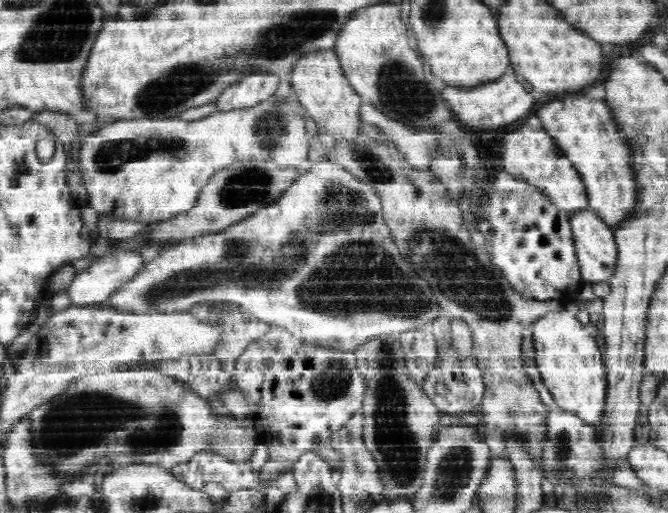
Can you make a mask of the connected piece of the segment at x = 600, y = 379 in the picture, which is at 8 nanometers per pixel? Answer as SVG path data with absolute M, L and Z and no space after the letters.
M567 307L537 318L532 324L532 342L536 364L546 388L558 406L576 413L588 424L599 424L607 405L607 374L605 357L602 356L596 337L576 318L576 312Z

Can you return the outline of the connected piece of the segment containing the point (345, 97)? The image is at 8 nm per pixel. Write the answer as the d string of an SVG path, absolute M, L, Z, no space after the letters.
M332 49L304 54L288 74L298 101L321 127L336 140L354 141L361 133L360 108L363 100L344 76L338 55Z

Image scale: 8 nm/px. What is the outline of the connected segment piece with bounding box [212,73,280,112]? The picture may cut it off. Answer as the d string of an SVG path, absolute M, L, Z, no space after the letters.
M270 73L244 76L238 82L226 87L212 103L222 112L252 106L271 95L278 88L278 84L280 78Z

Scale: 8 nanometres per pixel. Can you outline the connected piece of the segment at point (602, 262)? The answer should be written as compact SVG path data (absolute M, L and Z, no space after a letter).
M590 208L572 213L569 218L582 279L592 284L607 282L613 276L618 261L618 245L614 238L614 228L604 222L602 217Z

